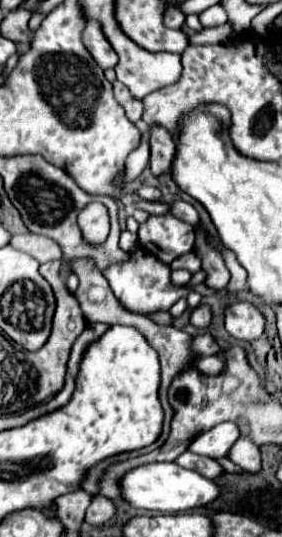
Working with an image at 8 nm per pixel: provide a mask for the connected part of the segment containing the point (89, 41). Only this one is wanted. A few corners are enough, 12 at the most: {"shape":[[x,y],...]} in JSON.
{"shape":[[94,21],[82,41],[102,69],[116,65],[116,53]]}

